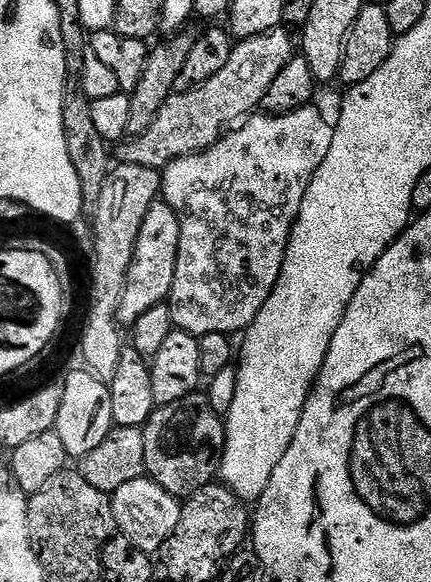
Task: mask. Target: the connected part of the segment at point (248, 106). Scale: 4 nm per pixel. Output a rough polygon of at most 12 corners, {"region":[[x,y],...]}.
{"region":[[280,26],[238,41],[225,70],[175,92],[118,163],[162,170],[262,105],[292,58]]}

